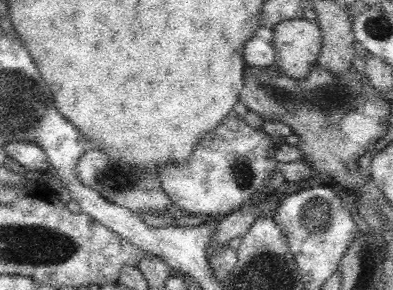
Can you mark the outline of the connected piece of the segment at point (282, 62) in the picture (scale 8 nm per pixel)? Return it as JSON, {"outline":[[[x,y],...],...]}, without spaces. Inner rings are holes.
{"outline":[[[288,19],[273,28],[271,45],[281,72],[293,79],[305,77],[322,48],[322,31],[314,20]]]}

